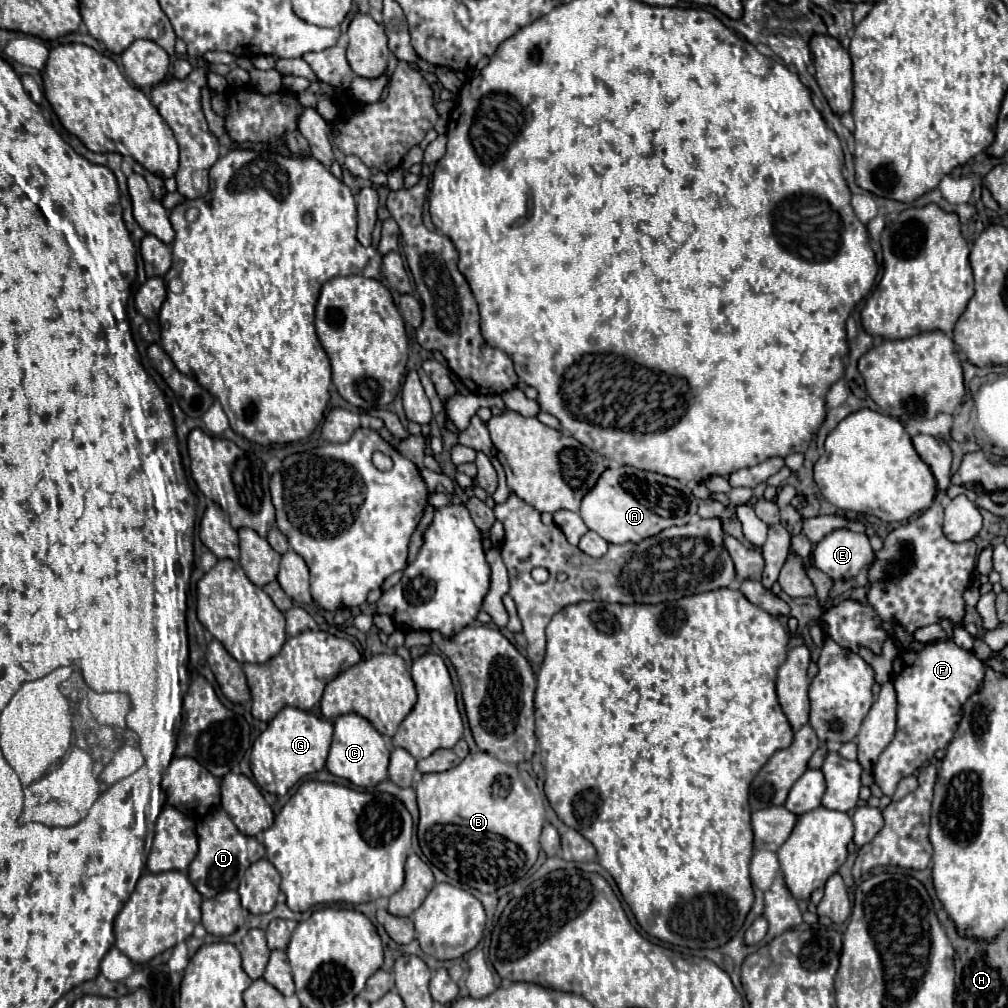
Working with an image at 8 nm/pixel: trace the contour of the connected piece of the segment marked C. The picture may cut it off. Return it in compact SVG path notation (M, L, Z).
M348 713L334 721L334 737L326 761L326 769L332 775L348 779L356 787L372 789L384 779L388 779L388 765L390 765L390 747L386 745L384 737L370 725L368 719L356 713Z

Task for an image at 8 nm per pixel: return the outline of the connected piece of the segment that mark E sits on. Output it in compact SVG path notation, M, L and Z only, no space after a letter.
M836 529L814 549L814 565L832 579L850 579L874 561L874 551L866 533Z

